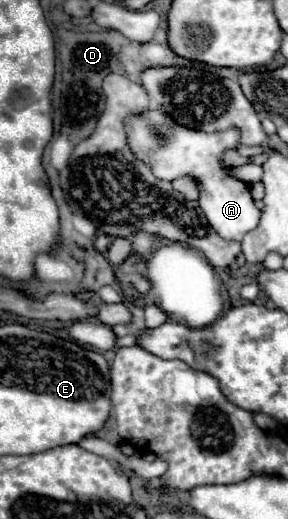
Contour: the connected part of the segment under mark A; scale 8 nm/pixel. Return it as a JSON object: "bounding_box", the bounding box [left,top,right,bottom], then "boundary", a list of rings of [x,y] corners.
{"bounding_box":[125,109,261,241],"boundary":[[[149,109],[137,115],[125,117],[127,145],[131,153],[149,165],[153,175],[163,181],[175,181],[191,175],[199,187],[199,207],[205,213],[209,225],[227,241],[243,241],[245,233],[259,225],[261,211],[255,207],[251,189],[245,181],[229,175],[225,165],[225,153],[241,147],[241,131],[229,127],[217,133],[205,133],[195,127],[177,123],[163,109]]]}

